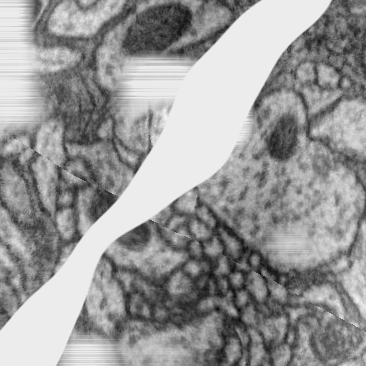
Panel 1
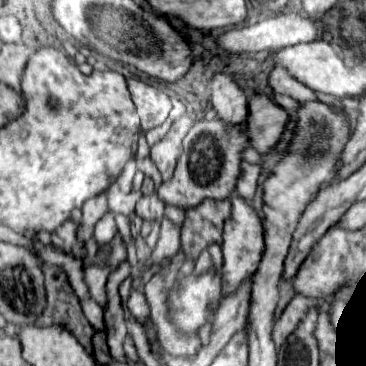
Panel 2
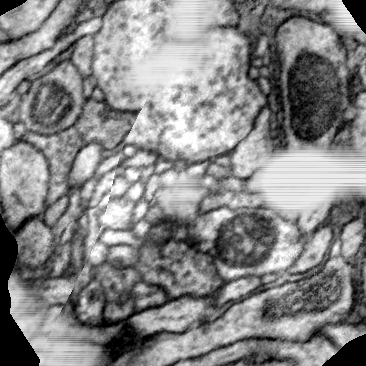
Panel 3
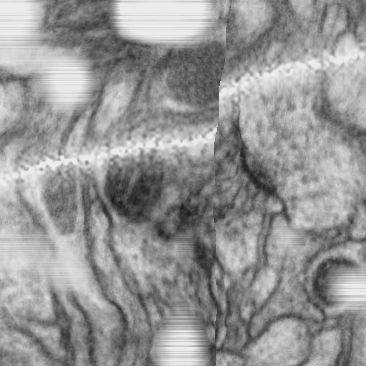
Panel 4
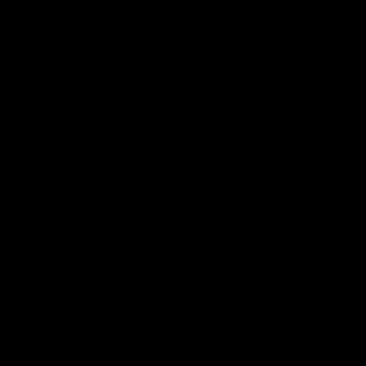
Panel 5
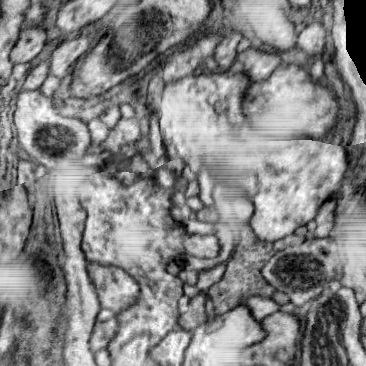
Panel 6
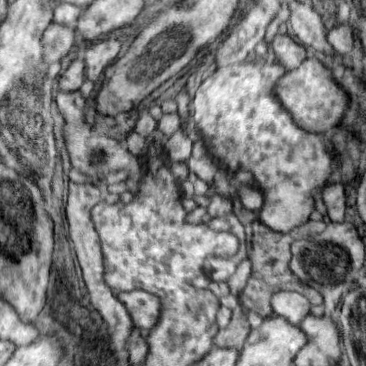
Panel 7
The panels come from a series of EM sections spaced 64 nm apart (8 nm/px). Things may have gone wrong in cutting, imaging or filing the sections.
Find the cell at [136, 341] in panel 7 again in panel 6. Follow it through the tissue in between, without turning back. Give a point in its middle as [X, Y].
[105, 331]

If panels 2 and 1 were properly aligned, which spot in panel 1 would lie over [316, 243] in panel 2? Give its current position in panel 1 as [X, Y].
[2, 281]

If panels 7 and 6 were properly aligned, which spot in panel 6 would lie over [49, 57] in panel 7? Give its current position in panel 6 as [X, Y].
[21, 51]

